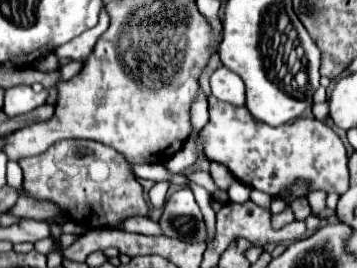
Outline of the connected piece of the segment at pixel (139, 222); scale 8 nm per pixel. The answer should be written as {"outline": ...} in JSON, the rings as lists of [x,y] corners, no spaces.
{"outline":[[[133,216],[133,218],[127,218],[120,227],[121,230],[127,230],[127,232],[139,232],[139,234],[163,234],[159,224],[145,218],[145,216]]]}

